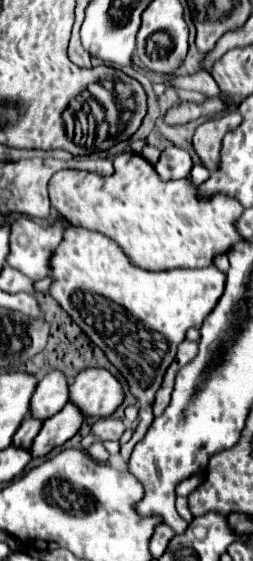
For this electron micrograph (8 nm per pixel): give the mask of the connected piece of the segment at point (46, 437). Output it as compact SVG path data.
M66 403L60 413L52 415L50 419L44 421L40 433L34 437L34 443L30 447L32 459L44 457L54 447L60 447L68 439L72 439L76 435L76 431L80 429L82 421L84 421L84 415L78 411L78 407L72 403Z

